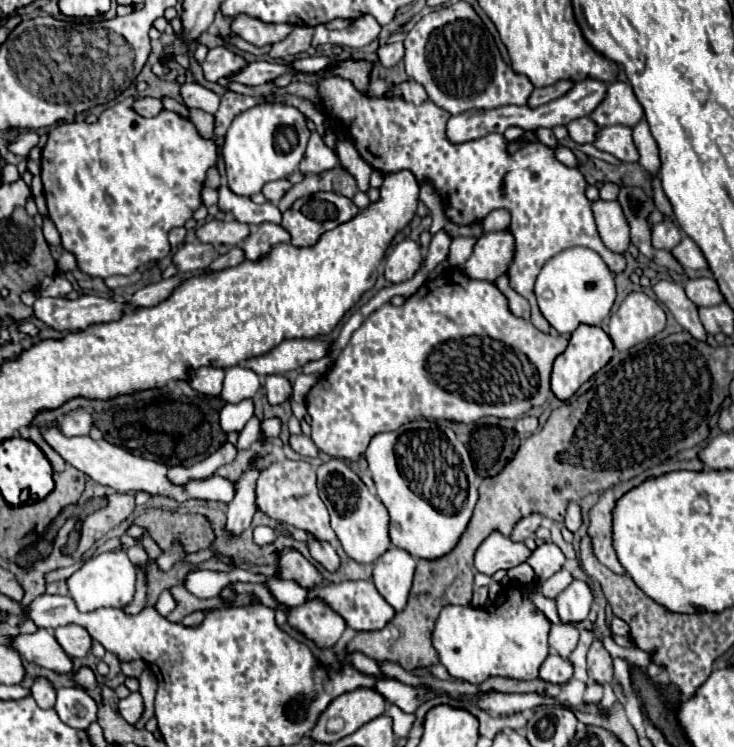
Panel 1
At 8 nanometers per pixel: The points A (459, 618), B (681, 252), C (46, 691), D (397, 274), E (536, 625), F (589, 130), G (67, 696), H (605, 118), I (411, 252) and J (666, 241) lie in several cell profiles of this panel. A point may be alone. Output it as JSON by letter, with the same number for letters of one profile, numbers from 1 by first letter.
{"A":1,"B":2,"C":3,"D":4,"E":1,"F":5,"G":6,"H":7,"I":4,"J":8}

